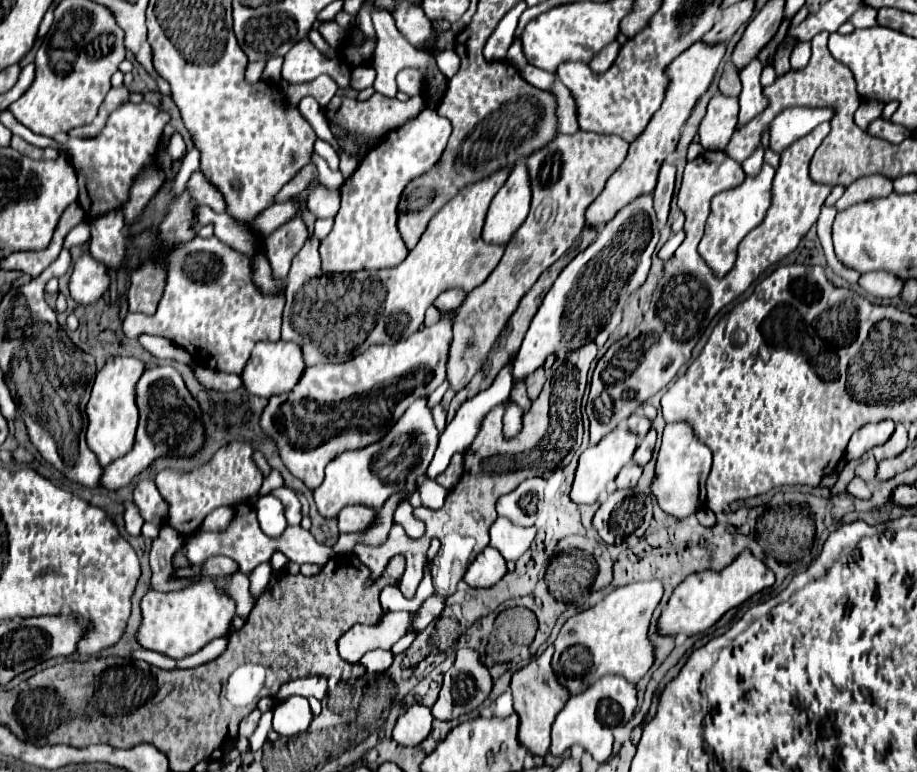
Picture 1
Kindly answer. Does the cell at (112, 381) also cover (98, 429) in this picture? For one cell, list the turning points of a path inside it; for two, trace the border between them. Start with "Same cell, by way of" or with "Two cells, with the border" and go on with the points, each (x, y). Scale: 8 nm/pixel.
Same cell, by way of (97, 428)

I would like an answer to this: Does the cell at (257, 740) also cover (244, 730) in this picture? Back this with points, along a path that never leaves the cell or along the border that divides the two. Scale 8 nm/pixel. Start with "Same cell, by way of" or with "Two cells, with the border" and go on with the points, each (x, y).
Two cells, with the border (249, 738), (256, 730), (262, 713)

